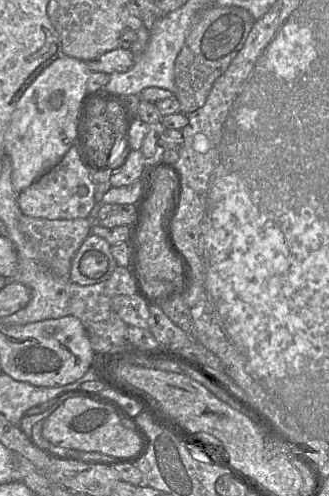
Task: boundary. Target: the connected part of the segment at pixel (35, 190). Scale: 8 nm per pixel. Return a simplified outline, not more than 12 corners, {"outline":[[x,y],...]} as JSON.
{"outline":[[74,144],[19,193],[33,218],[77,219],[96,204]]}

